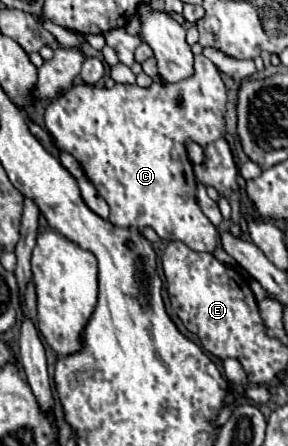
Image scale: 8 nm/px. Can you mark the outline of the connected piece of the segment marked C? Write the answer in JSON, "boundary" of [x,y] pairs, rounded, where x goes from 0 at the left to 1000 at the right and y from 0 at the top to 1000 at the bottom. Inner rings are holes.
{"boundary":[[[705,121],[677,126],[677,161],[615,188],[531,188],[524,197],[483,197],[399,188],[392,197],[337,197],[309,188],[267,188],[163,238],[156,283],[191,309],[212,341],[247,345],[288,377],[295,395],[337,422],[344,439],[378,457],[378,498],[399,507],[503,511],[524,507],[559,538],[628,538],[663,561],[740,565],[760,543],[753,511],[698,475],[677,435],[684,408],[670,372],[649,354],[642,318],[677,314],[698,327],[753,314],[781,291],[781,229],[788,202],[760,157]]]}

